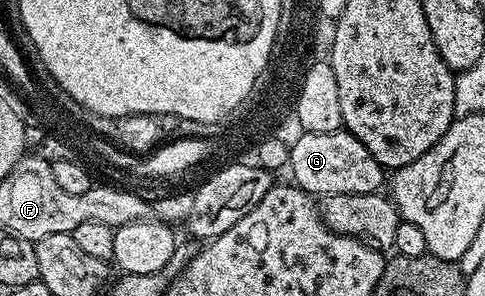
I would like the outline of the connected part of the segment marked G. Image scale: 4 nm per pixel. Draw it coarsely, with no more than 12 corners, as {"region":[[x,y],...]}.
{"region":[[346,130],[305,133],[290,179],[316,198],[369,194],[385,169]]}

